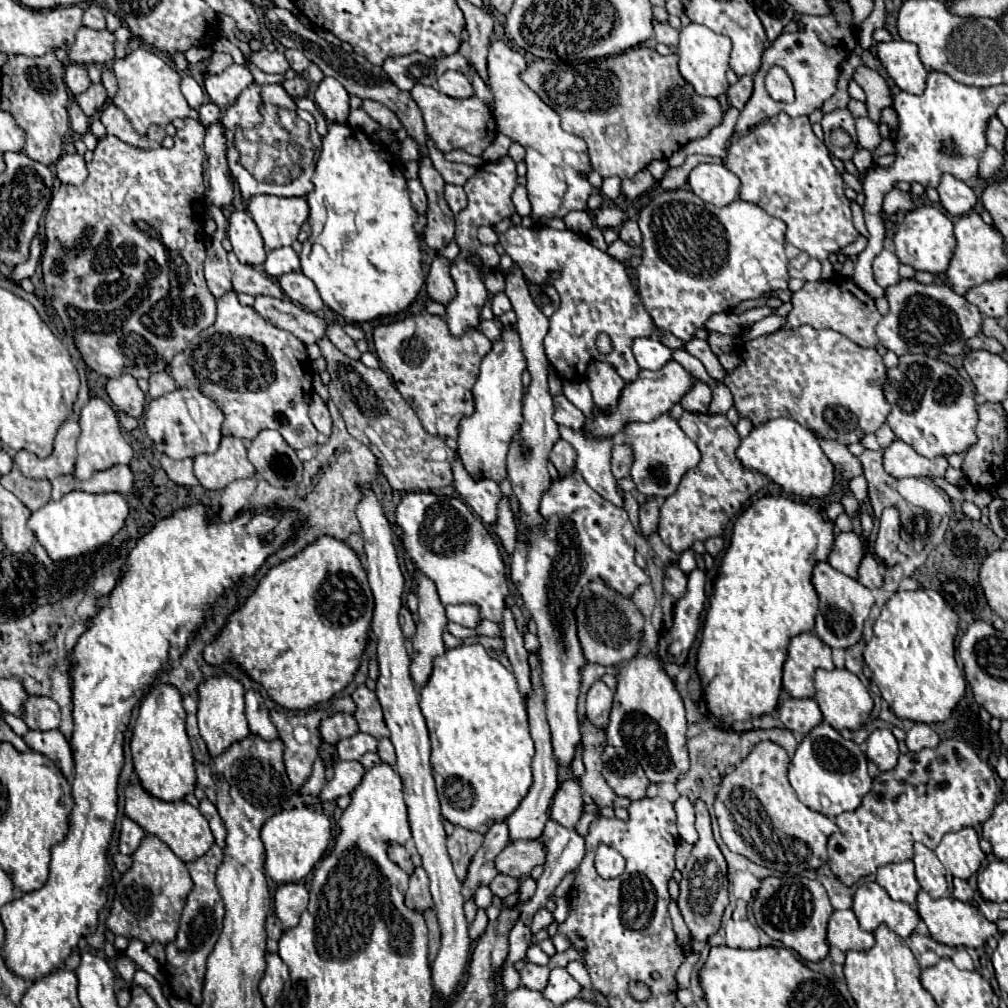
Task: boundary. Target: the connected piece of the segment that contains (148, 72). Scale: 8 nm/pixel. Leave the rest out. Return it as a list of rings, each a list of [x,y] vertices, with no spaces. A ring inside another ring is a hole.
[[[139,48],[127,54],[123,60],[115,60],[113,74],[119,84],[113,104],[119,110],[123,110],[125,118],[131,122],[135,132],[139,132],[141,136],[147,136],[147,128],[151,124],[165,126],[173,122],[175,118],[195,118],[195,120],[199,118],[197,110],[189,108],[185,96],[179,90],[181,76],[153,52]]]

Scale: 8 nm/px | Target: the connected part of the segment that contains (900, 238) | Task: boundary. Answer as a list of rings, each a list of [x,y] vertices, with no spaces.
[[[925,204],[905,214],[903,222],[899,224],[895,238],[895,254],[901,264],[909,264],[915,270],[941,274],[947,270],[947,262],[951,260],[951,250],[955,248],[955,236],[953,236],[953,222],[935,206]]]

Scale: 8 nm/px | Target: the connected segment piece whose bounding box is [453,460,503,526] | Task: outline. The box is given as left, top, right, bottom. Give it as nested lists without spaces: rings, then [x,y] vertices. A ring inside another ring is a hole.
[[[459,460],[453,462],[453,478],[455,490],[463,498],[467,506],[485,522],[487,526],[495,526],[497,522],[497,504],[503,498],[497,482],[473,482],[473,478],[459,466]]]

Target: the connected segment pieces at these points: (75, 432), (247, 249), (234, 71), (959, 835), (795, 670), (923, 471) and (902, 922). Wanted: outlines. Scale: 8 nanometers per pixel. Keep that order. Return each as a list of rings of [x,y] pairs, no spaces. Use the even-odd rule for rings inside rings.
[[[67,420],[53,442],[53,452],[49,458],[35,458],[33,454],[27,454],[25,450],[13,452],[13,464],[19,468],[19,472],[25,478],[31,480],[53,480],[63,474],[73,474],[75,460],[77,460],[77,444],[79,438],[79,424],[73,420]]]
[[[235,210],[229,216],[229,226],[227,226],[227,238],[233,244],[233,252],[237,254],[239,262],[249,264],[249,266],[261,266],[265,262],[265,248],[263,248],[263,238],[245,210]]]
[[[231,64],[223,74],[205,76],[205,90],[207,90],[211,102],[215,102],[217,106],[223,108],[223,106],[233,104],[239,98],[239,94],[253,82],[255,80],[253,80],[253,74],[247,68],[247,64],[243,64],[243,66]]]
[[[963,828],[959,832],[945,834],[935,848],[935,854],[941,864],[955,878],[961,880],[967,880],[971,874],[975,874],[986,859],[986,854],[979,848],[979,836],[973,828]]]
[[[813,632],[795,636],[783,666],[783,688],[791,698],[813,698],[813,674],[817,668],[835,668],[831,660],[831,648]]]
[[[895,440],[889,448],[885,448],[883,458],[885,458],[885,470],[895,478],[909,478],[909,476],[939,478],[939,476],[945,476],[945,470],[949,468],[943,456],[923,458],[915,454],[911,446],[899,440]]]
[[[867,882],[857,888],[851,910],[861,930],[873,932],[879,924],[887,924],[901,938],[907,938],[921,920],[911,904],[891,900],[877,882]]]

